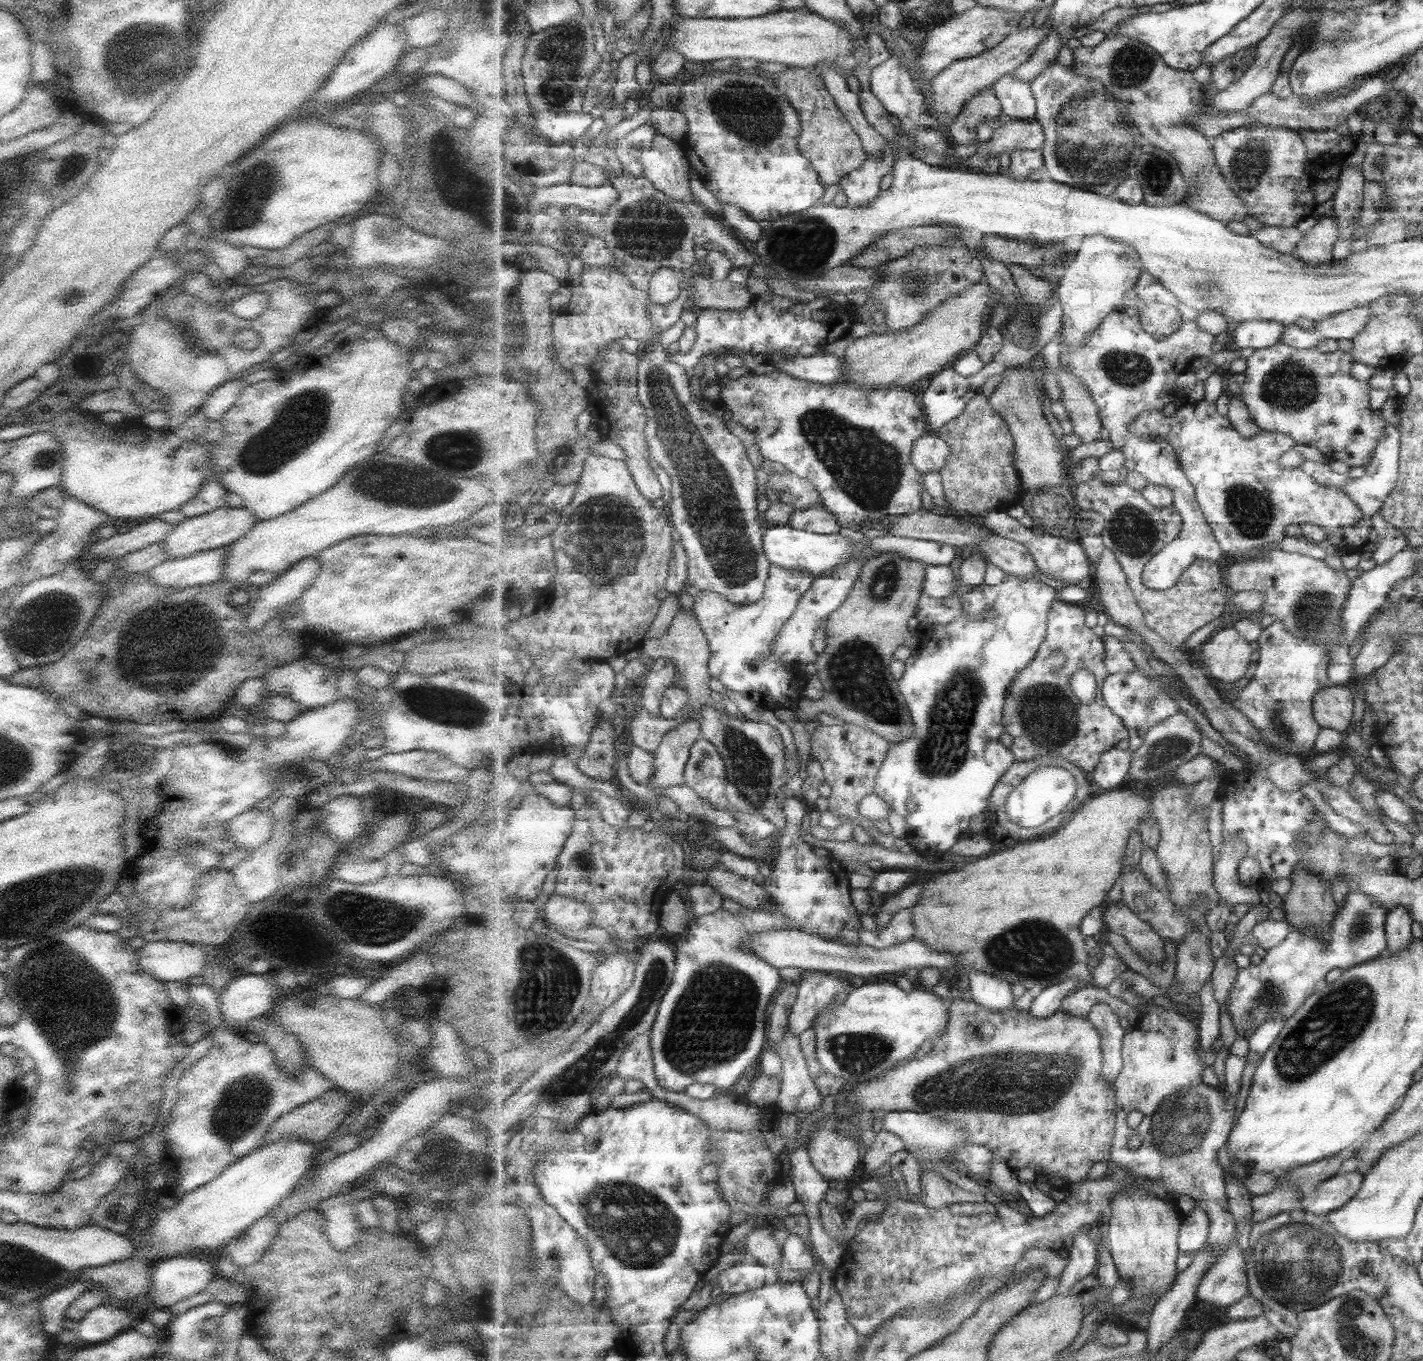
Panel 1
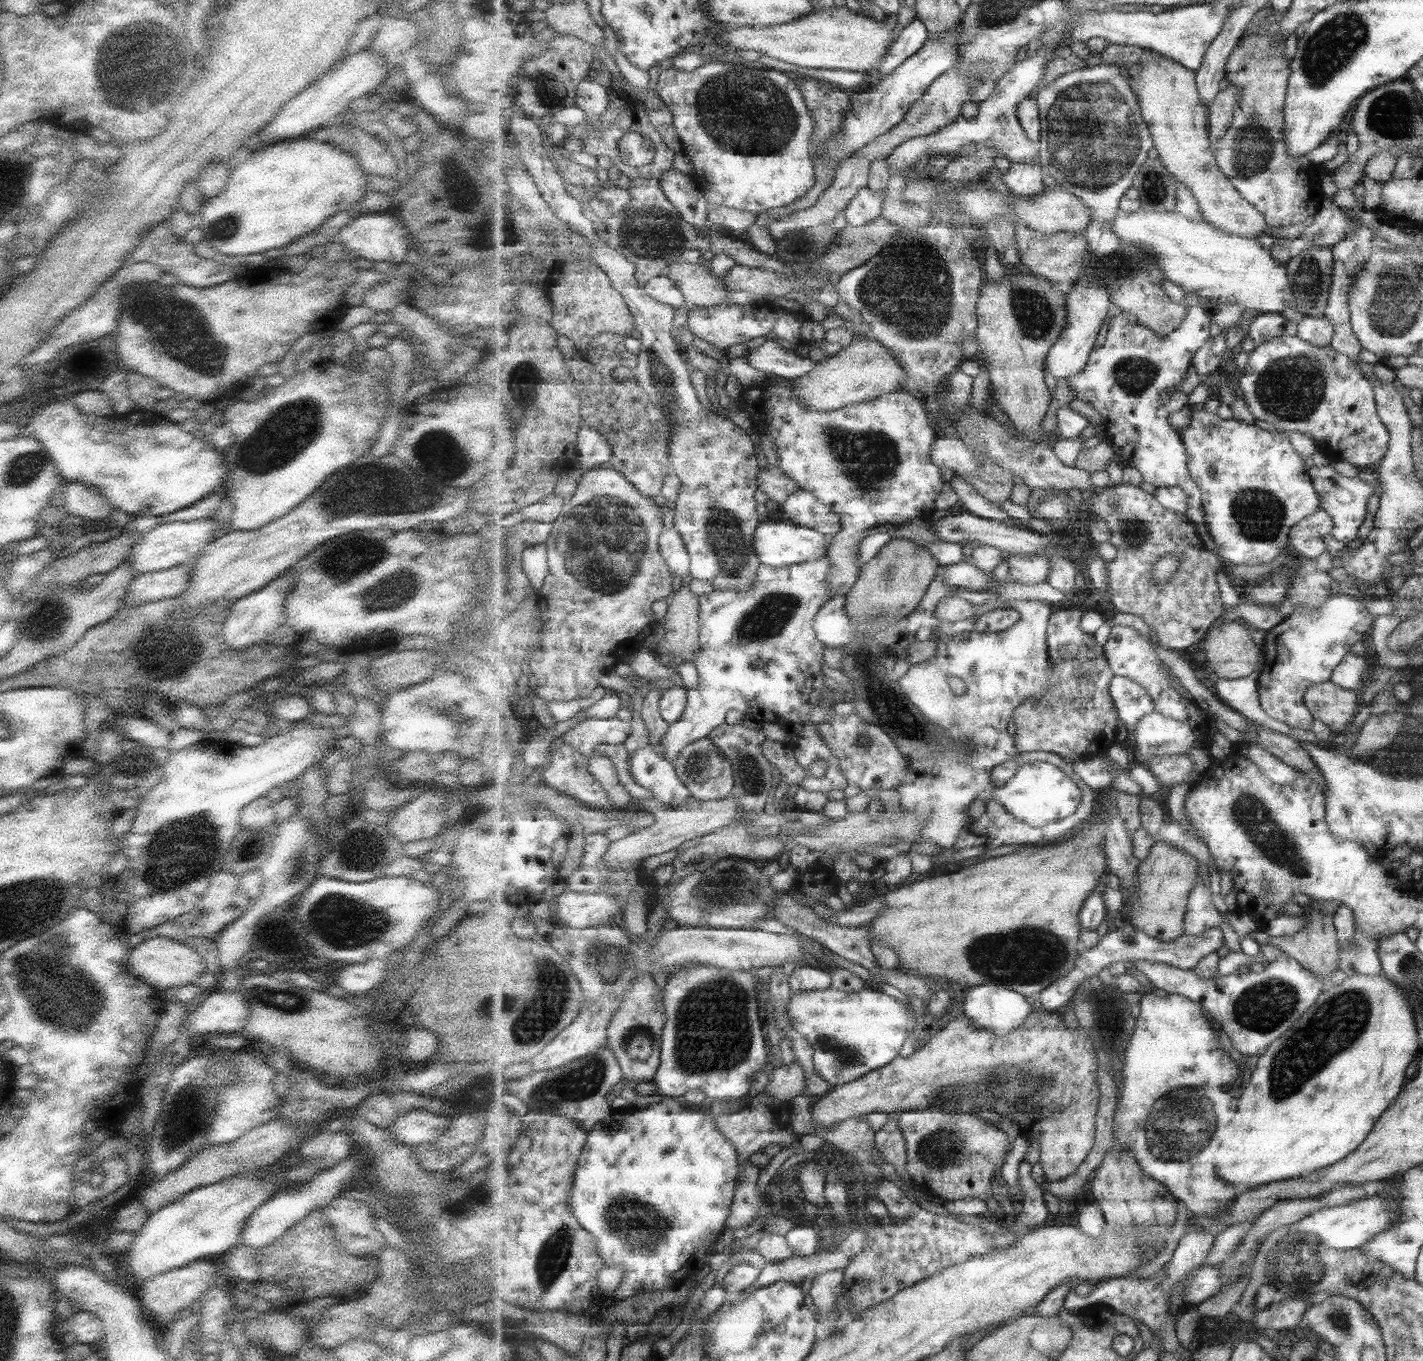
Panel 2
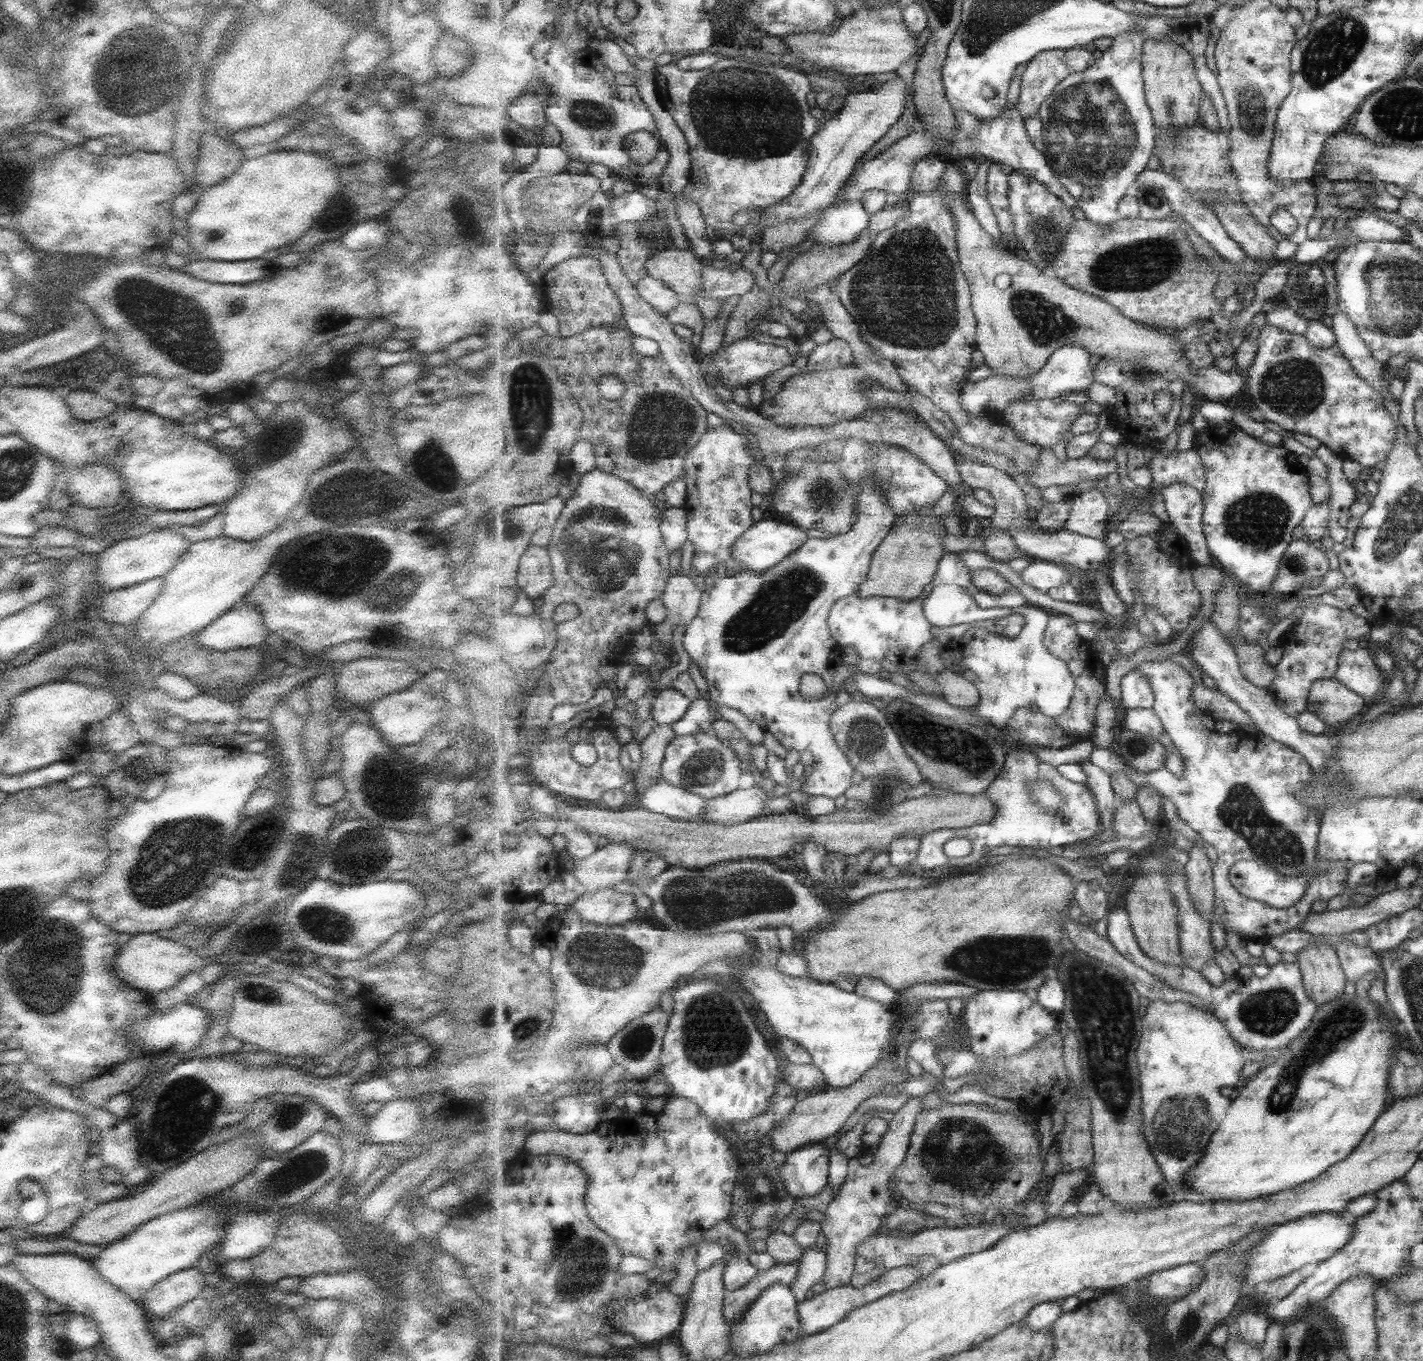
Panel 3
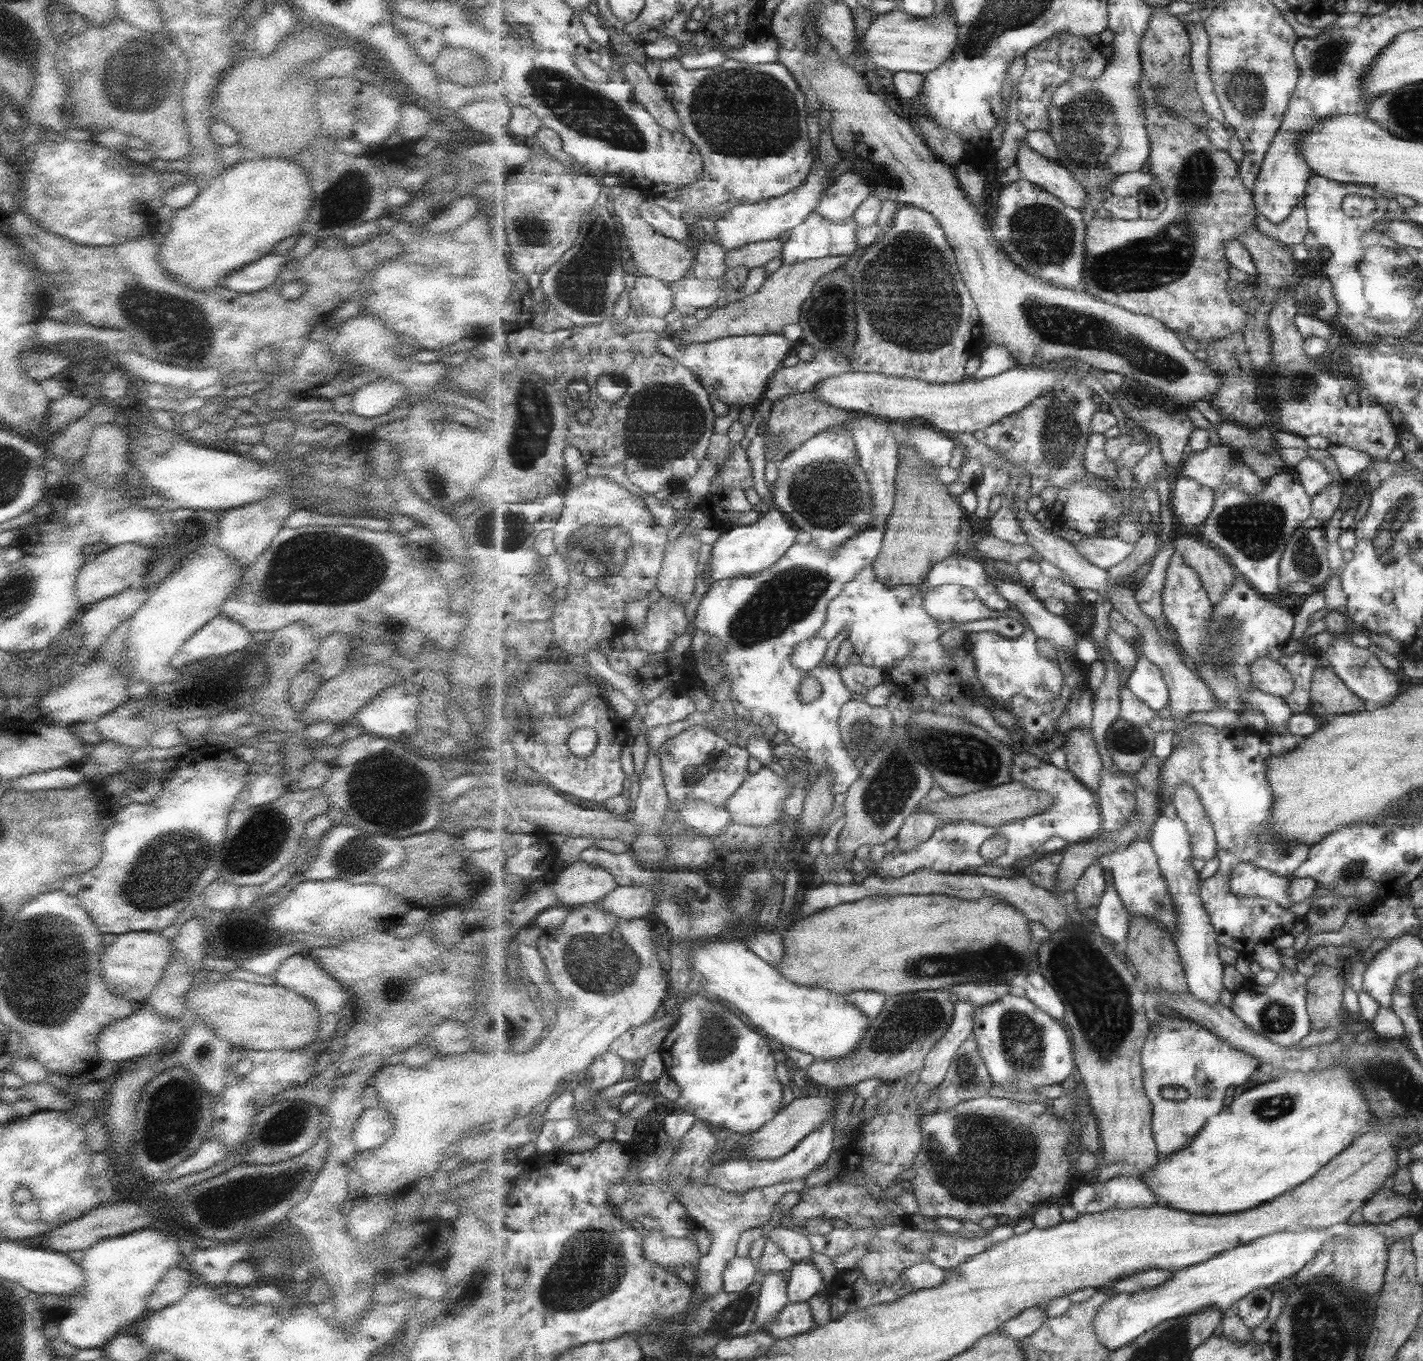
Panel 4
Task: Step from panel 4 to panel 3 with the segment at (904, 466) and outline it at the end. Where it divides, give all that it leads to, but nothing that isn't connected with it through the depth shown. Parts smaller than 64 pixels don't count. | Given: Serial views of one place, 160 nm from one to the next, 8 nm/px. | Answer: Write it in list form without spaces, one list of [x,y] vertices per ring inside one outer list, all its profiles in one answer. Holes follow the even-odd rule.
[[[934,505],[905,517],[898,517],[894,528],[875,551],[870,564],[870,572],[858,590],[861,598],[893,597],[909,603],[925,592],[925,586],[933,582],[939,562],[946,553],[942,543],[942,538],[946,533],[943,527],[945,515],[934,516],[933,508]]]

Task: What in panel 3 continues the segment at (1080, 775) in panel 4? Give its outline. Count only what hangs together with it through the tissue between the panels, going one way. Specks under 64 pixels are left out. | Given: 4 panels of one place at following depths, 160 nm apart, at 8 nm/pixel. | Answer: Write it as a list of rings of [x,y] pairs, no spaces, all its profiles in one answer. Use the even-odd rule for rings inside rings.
[[[1090,759],[1081,761],[1079,764],[1085,769],[1088,782],[1085,784],[1090,787],[1096,798],[1096,805],[1100,814],[1100,826],[1103,831],[1112,832],[1116,823],[1116,810],[1122,803],[1122,798],[1117,796],[1112,785],[1112,776],[1093,764]]]

